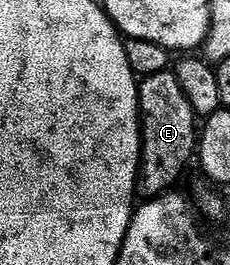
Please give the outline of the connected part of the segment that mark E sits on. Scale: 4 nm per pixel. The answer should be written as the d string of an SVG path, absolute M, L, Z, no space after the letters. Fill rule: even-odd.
M170 70L160 72L156 76L141 79L138 84L138 112L142 127L142 161L138 168L137 193L143 199L158 198L162 194L173 191L178 182L178 177L186 170L186 165L196 154L196 147L200 141L200 130L196 123L196 115L184 88L175 73Z

